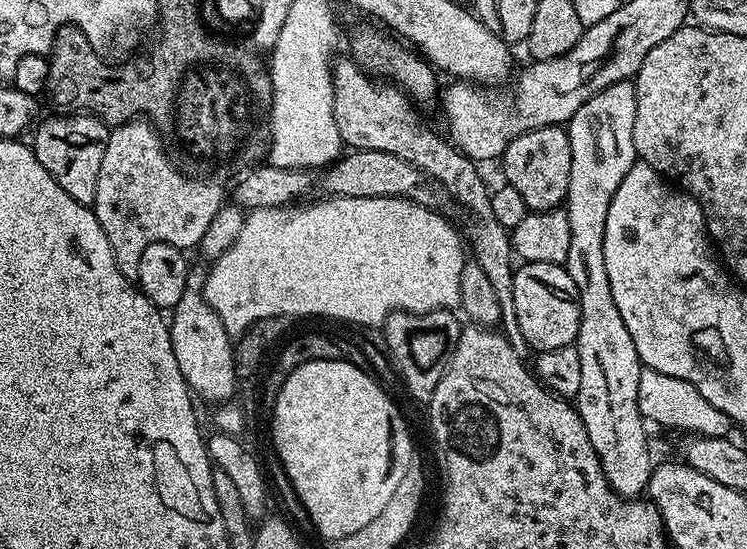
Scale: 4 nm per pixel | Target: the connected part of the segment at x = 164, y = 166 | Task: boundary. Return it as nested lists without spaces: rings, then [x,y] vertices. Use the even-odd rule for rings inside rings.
[[[147,119],[129,120],[127,124],[117,124],[109,131],[106,154],[102,154],[102,170],[98,170],[94,211],[102,226],[102,234],[106,234],[106,242],[110,242],[118,270],[122,270],[125,278],[133,282],[138,278],[138,261],[146,246],[154,242],[166,242],[181,250],[195,249],[210,222],[214,222],[214,214],[218,214],[226,200],[223,190],[212,184],[216,182],[205,182],[185,174],[173,161],[173,165],[168,161],[164,151],[166,148],[161,137]]]

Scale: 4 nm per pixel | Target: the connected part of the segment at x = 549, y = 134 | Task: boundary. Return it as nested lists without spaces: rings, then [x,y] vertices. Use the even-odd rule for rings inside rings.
[[[547,124],[514,138],[502,157],[503,179],[526,202],[529,212],[548,212],[567,201],[570,186],[570,138],[559,124]]]

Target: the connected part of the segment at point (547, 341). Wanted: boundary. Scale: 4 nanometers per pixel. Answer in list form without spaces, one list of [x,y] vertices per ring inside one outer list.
[[[521,263],[513,271],[513,284],[514,309],[529,349],[541,353],[577,343],[580,322],[578,290],[563,264]]]

